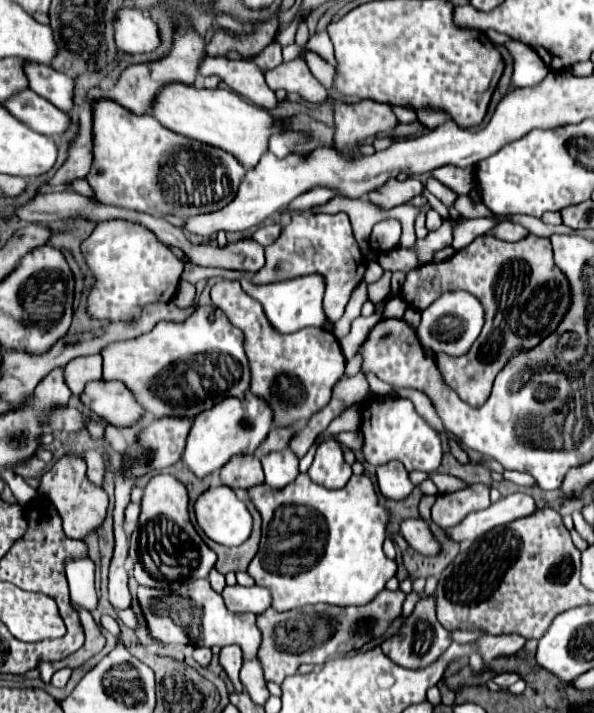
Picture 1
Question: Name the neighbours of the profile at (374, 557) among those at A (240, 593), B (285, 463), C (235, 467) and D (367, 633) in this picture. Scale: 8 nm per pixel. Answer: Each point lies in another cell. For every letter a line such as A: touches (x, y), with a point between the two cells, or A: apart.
A: touches (266, 590)
B: touches (281, 487)
C: touches (253, 485)
D: touches (327, 603)

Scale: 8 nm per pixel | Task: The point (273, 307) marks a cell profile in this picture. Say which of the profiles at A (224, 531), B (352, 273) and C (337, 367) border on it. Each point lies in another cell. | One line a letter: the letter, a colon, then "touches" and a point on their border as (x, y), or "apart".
A: apart
B: touches (296, 277)
C: touches (267, 316)

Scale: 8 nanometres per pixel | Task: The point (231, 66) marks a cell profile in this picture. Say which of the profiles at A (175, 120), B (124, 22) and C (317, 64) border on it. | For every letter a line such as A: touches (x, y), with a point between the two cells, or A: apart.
A: touches (245, 98)
B: apart
C: apart

